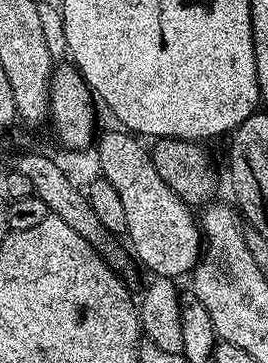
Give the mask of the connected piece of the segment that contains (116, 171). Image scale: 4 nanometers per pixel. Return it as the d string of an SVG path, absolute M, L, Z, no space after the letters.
M124 129L117 131L100 132L96 140L97 163L101 166L100 174L111 181L111 186L119 193L119 198L123 200L123 210L127 213L127 239L133 242L132 254L137 254L136 262L146 267L149 271L154 271L154 276L162 279L173 279L177 275L188 276L193 268L197 266L201 252L203 250L203 236L199 226L199 219L186 203L182 203L181 198L174 193L171 188L159 177L159 173L153 164L152 154L144 147L136 134Z

